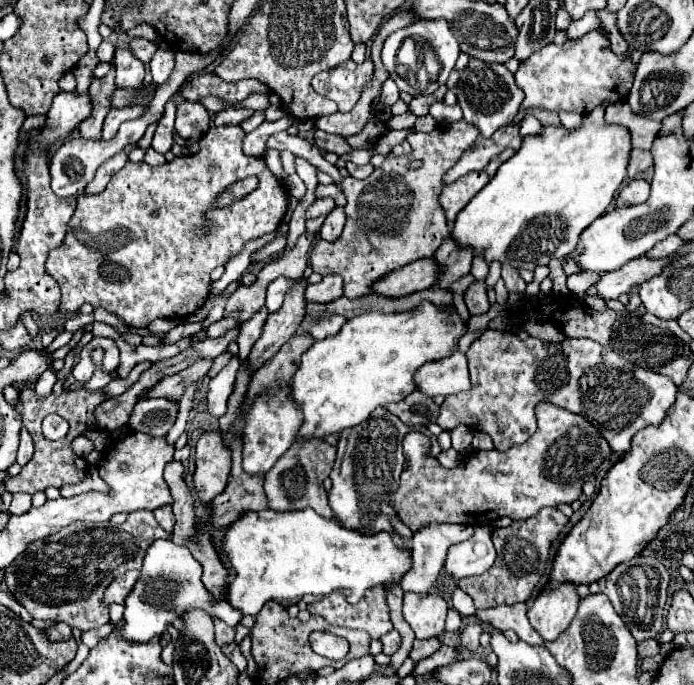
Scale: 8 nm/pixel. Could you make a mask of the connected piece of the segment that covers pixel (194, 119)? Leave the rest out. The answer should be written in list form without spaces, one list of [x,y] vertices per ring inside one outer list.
[[[185,100],[177,106],[175,130],[183,140],[201,138],[209,132],[209,128],[211,128],[211,116],[201,102]]]

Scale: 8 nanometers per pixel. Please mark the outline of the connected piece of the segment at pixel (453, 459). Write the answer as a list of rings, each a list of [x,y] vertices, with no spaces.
[[[449,448],[449,450],[443,450],[441,454],[439,454],[439,464],[441,466],[445,466],[445,468],[453,468],[453,466],[457,466],[459,464],[459,452],[455,452],[453,448]]]

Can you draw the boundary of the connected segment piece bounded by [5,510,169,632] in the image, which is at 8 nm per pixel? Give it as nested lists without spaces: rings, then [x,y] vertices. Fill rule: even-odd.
[[[137,510],[129,514],[127,522],[121,526],[113,526],[113,522],[75,522],[65,526],[61,532],[51,534],[49,538],[37,540],[27,546],[25,554],[17,556],[13,564],[5,570],[5,584],[9,592],[15,596],[15,600],[37,620],[55,620],[55,622],[67,622],[71,628],[79,628],[81,632],[95,630],[109,622],[109,608],[101,604],[105,588],[111,584],[113,578],[121,576],[127,570],[141,570],[143,556],[153,540],[157,538],[169,538],[169,532],[165,532],[151,510]]]

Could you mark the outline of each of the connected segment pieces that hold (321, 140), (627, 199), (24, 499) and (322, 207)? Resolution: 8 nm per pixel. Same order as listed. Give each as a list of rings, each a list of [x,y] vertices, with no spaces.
[[[315,130],[315,144],[325,152],[335,152],[335,154],[349,154],[353,150],[343,136],[327,134],[323,130]]]
[[[631,180],[627,186],[623,186],[623,190],[617,196],[617,206],[625,208],[625,206],[637,206],[643,204],[649,198],[649,182],[647,180]]]
[[[14,493],[9,507],[12,515],[21,515],[32,507],[32,495],[27,493]]]
[[[317,198],[309,208],[307,208],[307,220],[319,218],[319,216],[327,216],[333,210],[335,202],[333,198]]]

